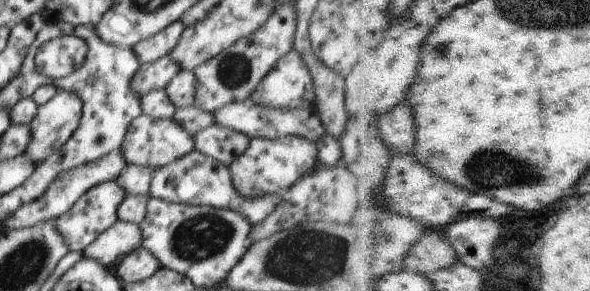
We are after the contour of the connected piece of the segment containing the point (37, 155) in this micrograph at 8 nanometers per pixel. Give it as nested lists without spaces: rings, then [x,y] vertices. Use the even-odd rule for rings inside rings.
[[[59,91],[35,112],[35,118],[29,124],[31,142],[23,154],[29,156],[35,166],[43,164],[73,136],[82,110],[83,102],[79,96],[74,92]]]

